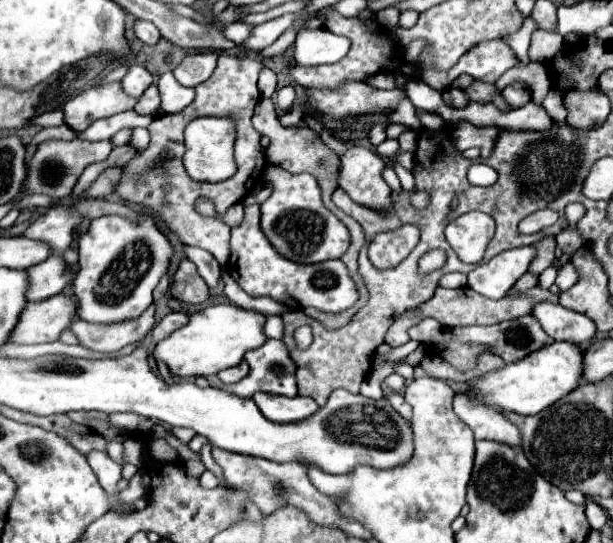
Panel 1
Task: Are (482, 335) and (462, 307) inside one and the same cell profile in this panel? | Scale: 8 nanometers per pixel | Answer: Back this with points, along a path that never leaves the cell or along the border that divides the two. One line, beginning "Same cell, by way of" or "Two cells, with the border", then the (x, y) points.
Two cells, with the border (409, 338), (409, 330), (427, 318), (435, 318), (442, 325), (448, 327), (465, 327), (500, 324), (501, 322), (514, 320), (531, 313)

